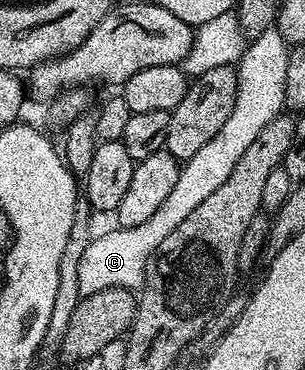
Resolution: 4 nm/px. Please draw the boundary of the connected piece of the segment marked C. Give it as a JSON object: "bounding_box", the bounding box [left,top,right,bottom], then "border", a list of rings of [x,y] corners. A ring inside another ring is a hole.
{"bounding_box":[78,31,288,297],"border":[[[277,31],[261,33],[247,44],[245,53],[236,65],[238,90],[236,91],[236,107],[232,107],[232,115],[228,115],[224,127],[220,127],[220,131],[216,131],[216,135],[212,135],[212,139],[208,139],[208,143],[204,143],[204,147],[200,147],[200,151],[196,151],[196,155],[192,155],[192,159],[181,162],[176,187],[172,187],[172,192],[165,197],[164,203],[160,203],[159,209],[145,223],[140,223],[137,227],[124,227],[123,229],[114,227],[111,228],[111,233],[106,233],[103,237],[95,236],[91,240],[90,246],[80,258],[78,278],[83,297],[112,287],[138,291],[145,286],[146,274],[153,262],[154,254],[158,252],[160,243],[164,243],[164,239],[168,239],[168,235],[172,235],[172,231],[176,231],[176,227],[180,227],[180,223],[184,223],[184,219],[188,219],[188,215],[192,211],[196,211],[196,207],[200,207],[200,203],[204,203],[204,199],[208,199],[208,195],[212,195],[212,191],[216,191],[227,181],[228,175],[232,175],[232,170],[236,167],[240,155],[244,155],[246,148],[256,140],[256,135],[260,135],[260,130],[266,124],[272,123],[272,119],[276,119],[283,112],[286,103],[284,99],[284,87],[286,86],[284,71],[288,71],[287,52],[288,43]]]}

